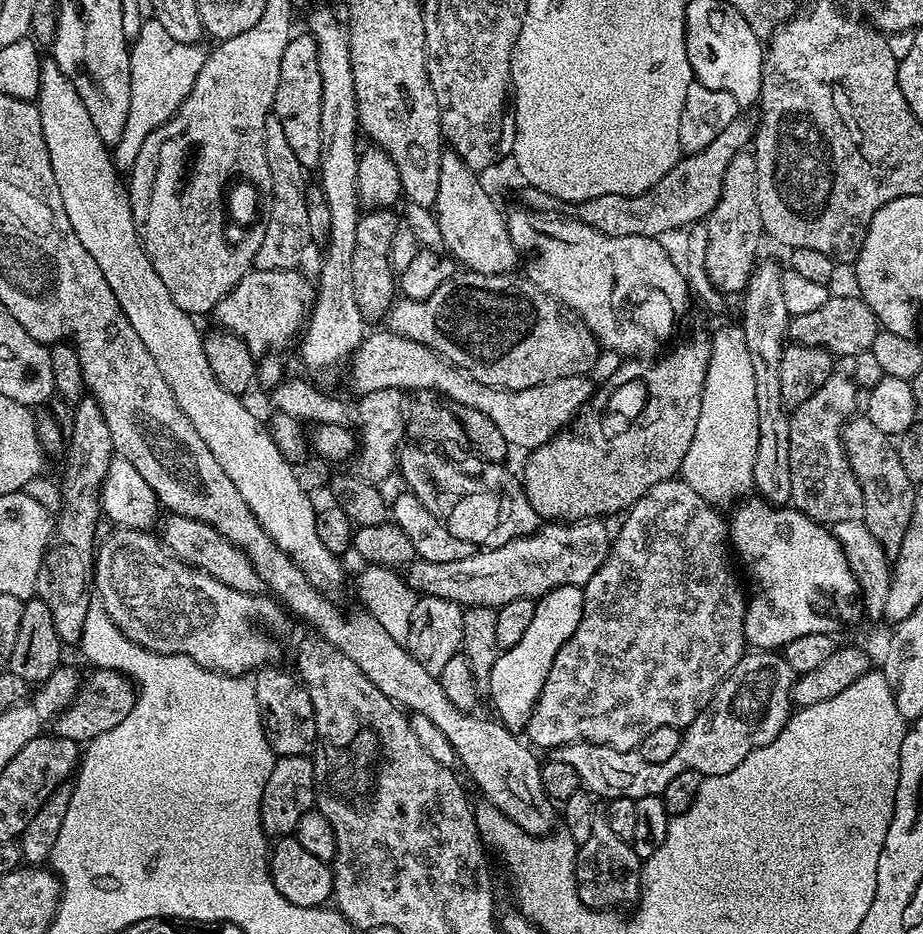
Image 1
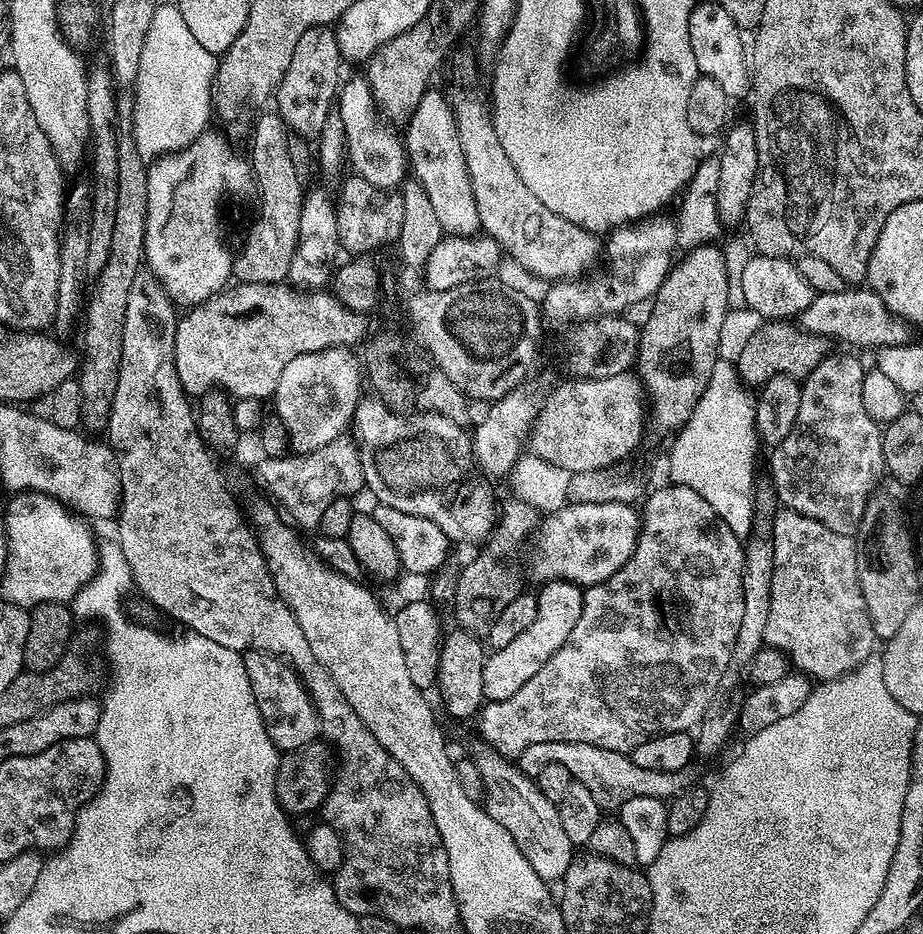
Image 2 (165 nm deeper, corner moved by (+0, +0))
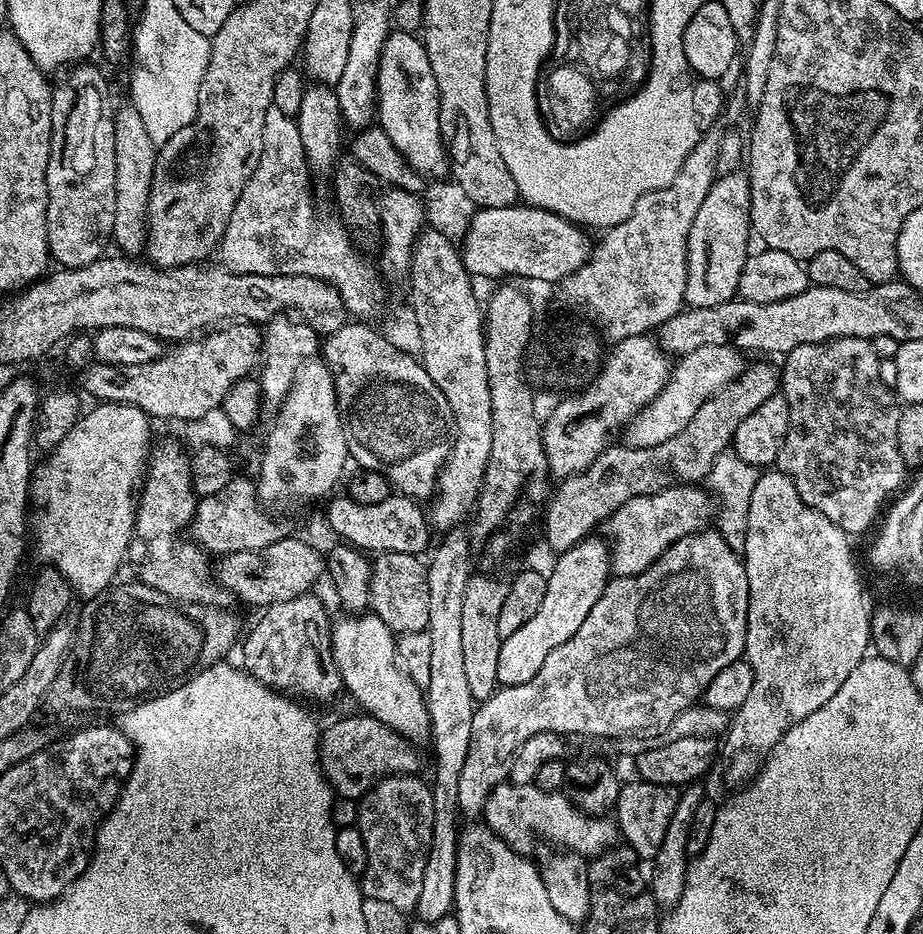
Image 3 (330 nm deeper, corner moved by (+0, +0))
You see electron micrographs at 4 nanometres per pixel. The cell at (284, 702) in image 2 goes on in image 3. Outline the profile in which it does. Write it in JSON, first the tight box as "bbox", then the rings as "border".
{"bbox":[242,594,342,700],"border":[[[305,594],[303,596],[295,596],[289,600],[279,600],[279,602],[276,604],[267,605],[267,607],[265,607],[261,612],[264,613],[261,614],[260,621],[258,621],[257,624],[249,630],[248,637],[246,637],[246,632],[246,635],[242,640],[242,648],[244,644],[245,664],[243,664],[243,667],[246,669],[248,675],[254,677],[254,679],[257,680],[259,684],[264,684],[268,688],[274,688],[281,694],[291,694],[296,698],[300,698],[298,696],[305,696],[305,698],[308,700],[328,700],[331,698],[331,696],[336,695],[339,691],[341,692],[342,685],[340,682],[340,671],[338,670],[338,666],[332,657],[332,645],[330,643],[329,633],[326,631],[326,624],[324,628],[324,604],[319,600],[318,597],[316,597],[316,594]]]}

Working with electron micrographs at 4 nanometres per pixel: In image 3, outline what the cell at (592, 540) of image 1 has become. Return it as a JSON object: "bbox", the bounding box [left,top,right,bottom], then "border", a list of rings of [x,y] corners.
{"bbox":[606,486,713,576],"border":[[[679,486],[649,496],[630,498],[606,521],[611,571],[616,576],[642,574],[642,570],[650,567],[671,544],[701,531],[711,516],[713,519],[713,497],[700,486]]]}

